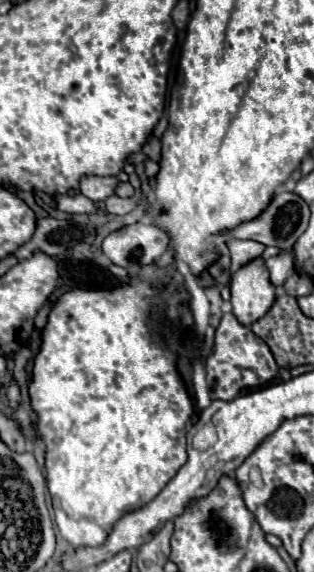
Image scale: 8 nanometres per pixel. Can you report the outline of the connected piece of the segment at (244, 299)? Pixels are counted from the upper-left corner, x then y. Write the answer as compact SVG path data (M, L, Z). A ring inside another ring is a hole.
M259 257L233 273L231 305L235 317L243 325L261 319L275 301L275 285L269 279L265 261Z

